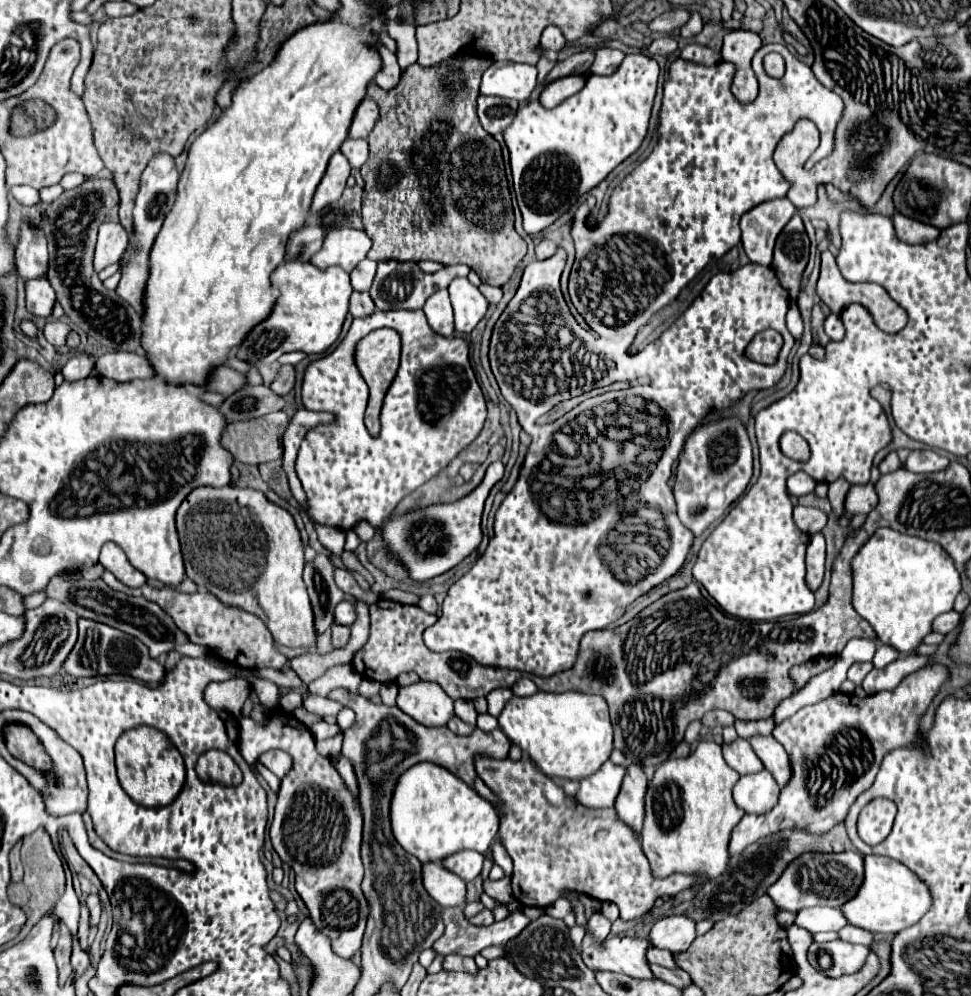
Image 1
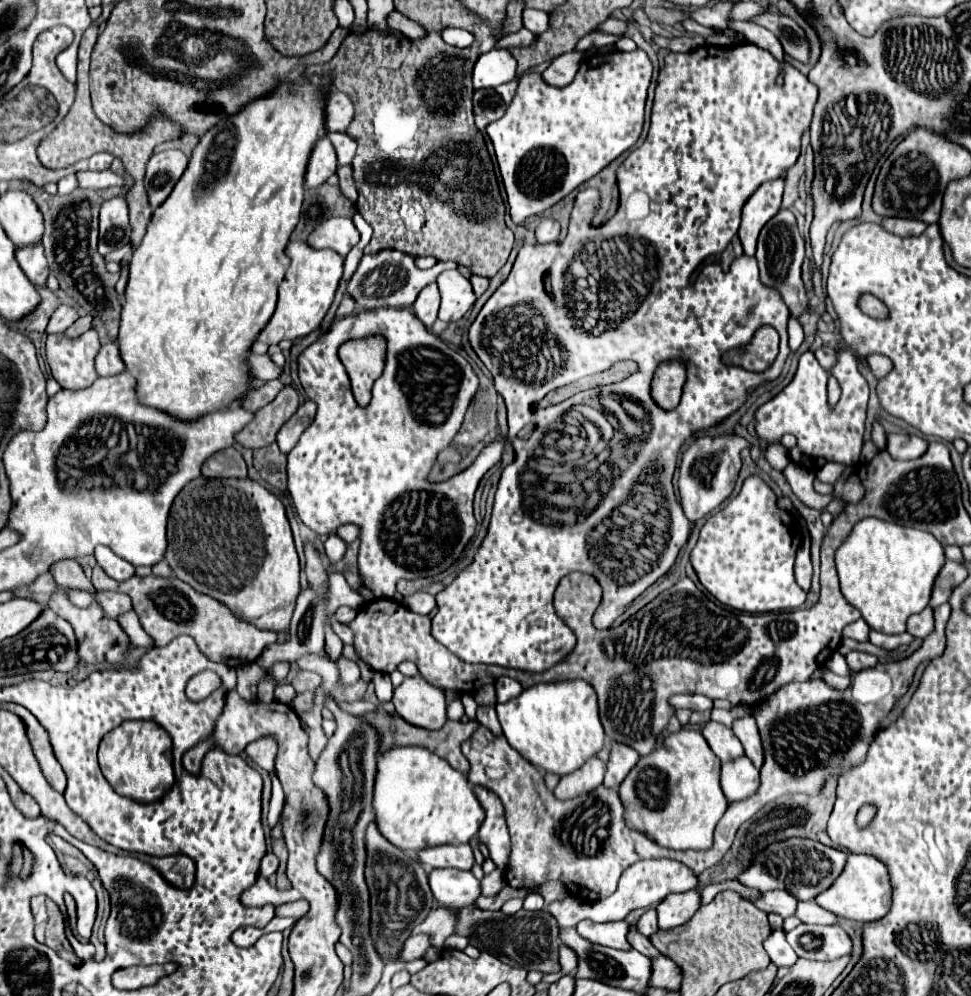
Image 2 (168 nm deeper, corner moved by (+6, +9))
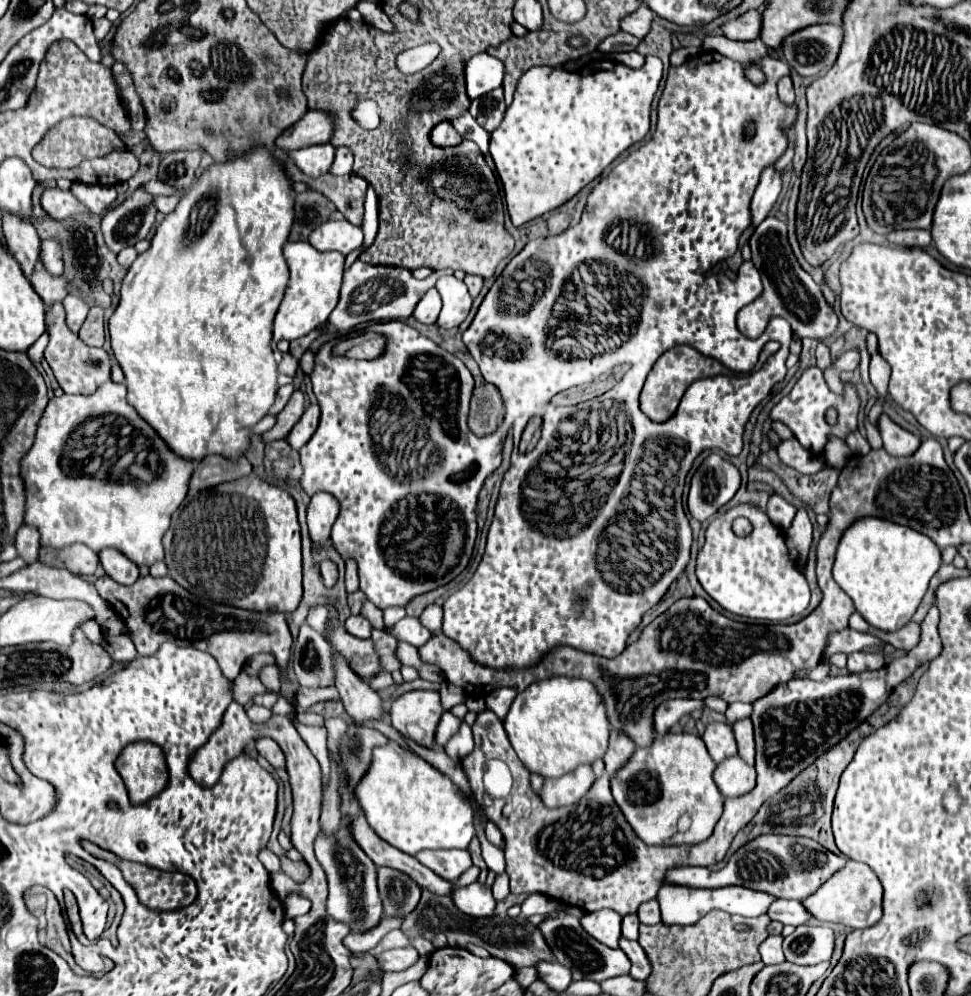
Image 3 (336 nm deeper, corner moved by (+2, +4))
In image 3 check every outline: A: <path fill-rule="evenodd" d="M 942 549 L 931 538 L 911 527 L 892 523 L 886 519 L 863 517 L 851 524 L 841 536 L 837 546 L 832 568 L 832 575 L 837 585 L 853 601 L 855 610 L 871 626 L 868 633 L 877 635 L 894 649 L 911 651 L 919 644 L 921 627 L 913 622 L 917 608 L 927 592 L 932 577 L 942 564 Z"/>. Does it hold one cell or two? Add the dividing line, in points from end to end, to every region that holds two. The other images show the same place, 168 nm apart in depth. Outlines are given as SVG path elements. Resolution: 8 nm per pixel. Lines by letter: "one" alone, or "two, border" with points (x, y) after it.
A: two, border (911, 621), (892, 632), (885, 632), (871, 627)

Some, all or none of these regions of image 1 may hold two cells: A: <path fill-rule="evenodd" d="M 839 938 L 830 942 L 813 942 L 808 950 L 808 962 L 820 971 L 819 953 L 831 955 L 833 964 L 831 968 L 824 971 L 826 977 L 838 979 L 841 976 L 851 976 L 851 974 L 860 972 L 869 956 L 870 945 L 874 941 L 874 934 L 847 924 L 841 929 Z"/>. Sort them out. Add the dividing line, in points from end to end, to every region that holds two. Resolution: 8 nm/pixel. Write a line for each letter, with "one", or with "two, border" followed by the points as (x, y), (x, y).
A: two, border (839, 938), (854, 943), (869, 947)

